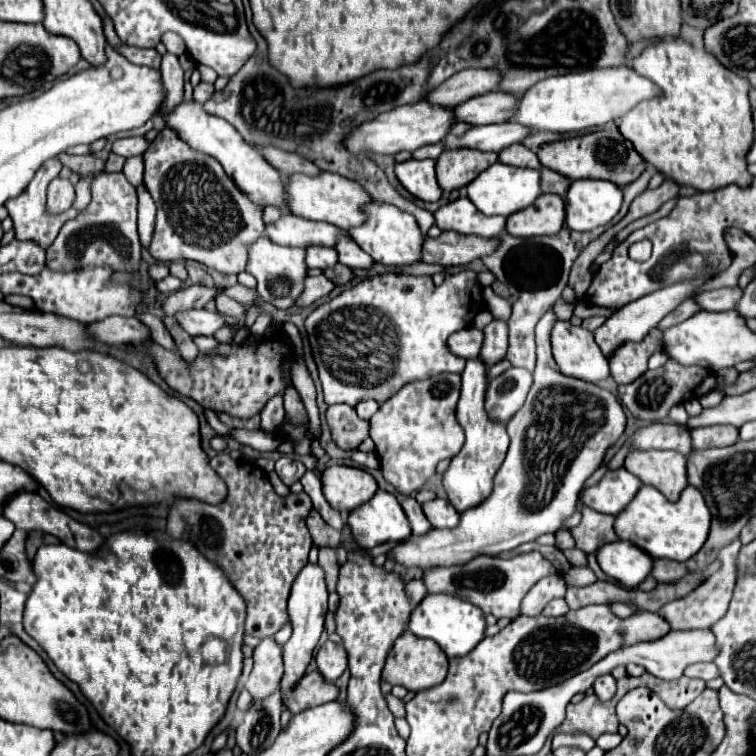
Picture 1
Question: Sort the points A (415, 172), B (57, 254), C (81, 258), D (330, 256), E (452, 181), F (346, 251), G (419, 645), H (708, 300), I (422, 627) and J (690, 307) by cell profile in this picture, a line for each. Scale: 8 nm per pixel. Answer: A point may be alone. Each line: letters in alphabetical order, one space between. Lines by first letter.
A
B C
D
E
F
G
H
I
J

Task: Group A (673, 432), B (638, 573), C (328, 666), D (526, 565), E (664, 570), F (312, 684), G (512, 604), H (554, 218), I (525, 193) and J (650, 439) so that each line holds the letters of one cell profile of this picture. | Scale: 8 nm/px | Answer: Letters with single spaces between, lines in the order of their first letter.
A J
B
C
D G
E
F
H
I

